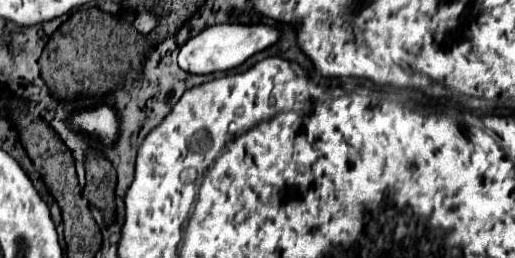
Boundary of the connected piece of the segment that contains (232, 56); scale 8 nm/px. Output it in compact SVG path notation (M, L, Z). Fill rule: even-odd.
M218 24L202 30L198 36L192 36L178 54L178 64L184 72L190 74L212 74L212 72L226 72L240 66L252 54L272 46L278 40L278 32L270 26L242 26L242 24Z

